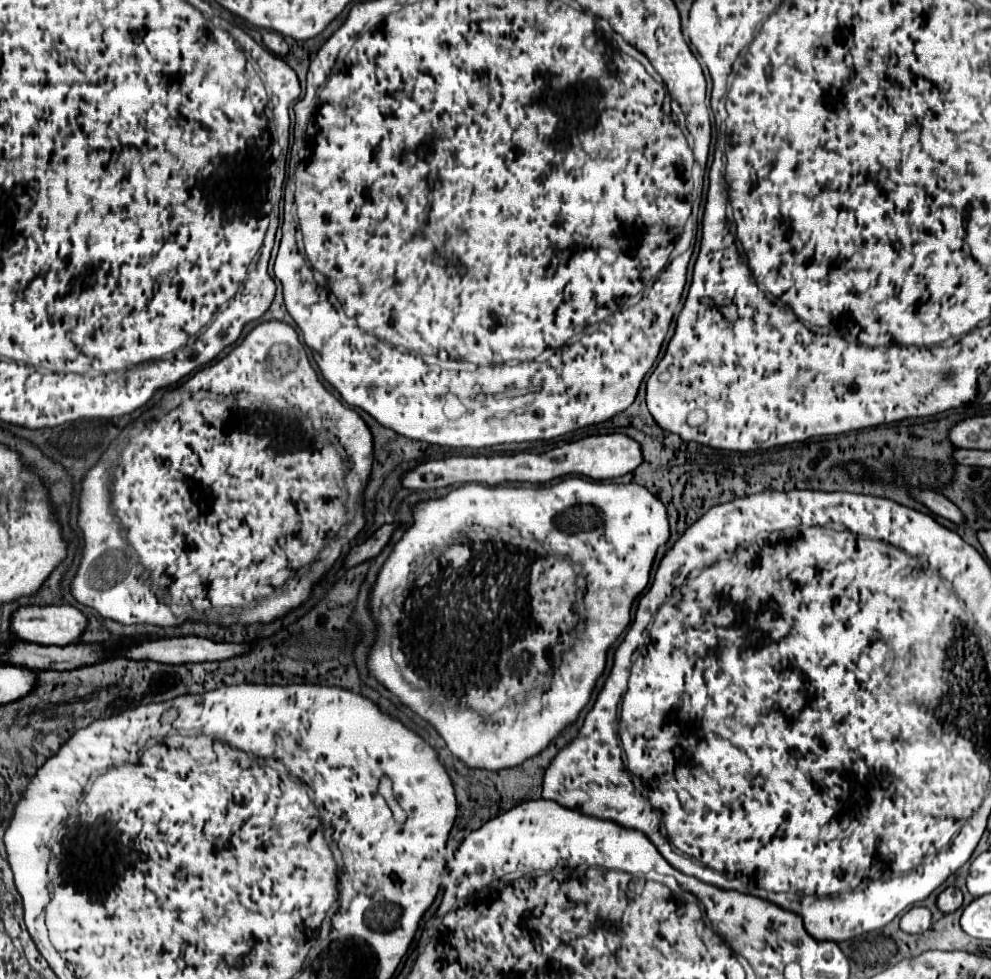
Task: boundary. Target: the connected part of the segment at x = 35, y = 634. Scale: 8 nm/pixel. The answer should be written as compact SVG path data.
M71 605L21 607L11 621L13 633L37 645L65 647L77 643L87 631L87 617Z

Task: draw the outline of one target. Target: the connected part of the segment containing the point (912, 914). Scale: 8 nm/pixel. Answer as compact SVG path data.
M913 907L901 917L901 929L905 933L917 935L917 933L925 933L929 927L931 927L931 913L925 907Z

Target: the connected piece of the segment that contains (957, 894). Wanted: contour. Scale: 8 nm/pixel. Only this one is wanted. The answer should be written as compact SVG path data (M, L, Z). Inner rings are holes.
M947 887L937 897L937 907L941 913L953 913L955 909L961 907L961 903L963 903L963 895L957 887Z

